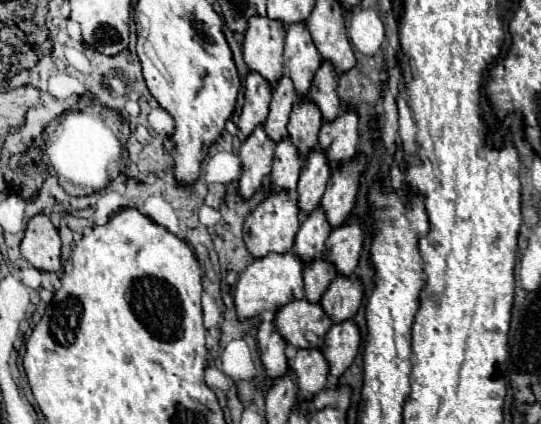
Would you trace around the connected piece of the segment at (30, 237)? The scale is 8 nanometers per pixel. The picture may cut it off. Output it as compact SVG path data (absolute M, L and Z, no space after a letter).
M38 213L30 219L20 243L20 253L40 271L60 269L60 237L48 215Z

